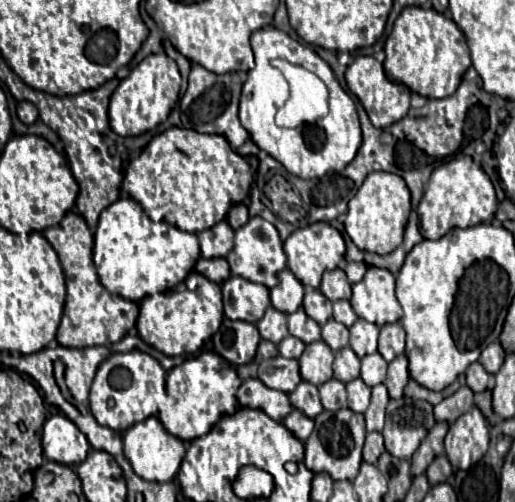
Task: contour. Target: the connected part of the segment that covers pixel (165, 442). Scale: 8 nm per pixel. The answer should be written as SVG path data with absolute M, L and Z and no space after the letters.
M148 417L144 419L144 423L132 425L128 431L124 431L122 441L124 441L124 455L130 461L134 473L146 481L160 481L160 483L172 481L186 453L184 443L178 437L170 435L158 417Z

